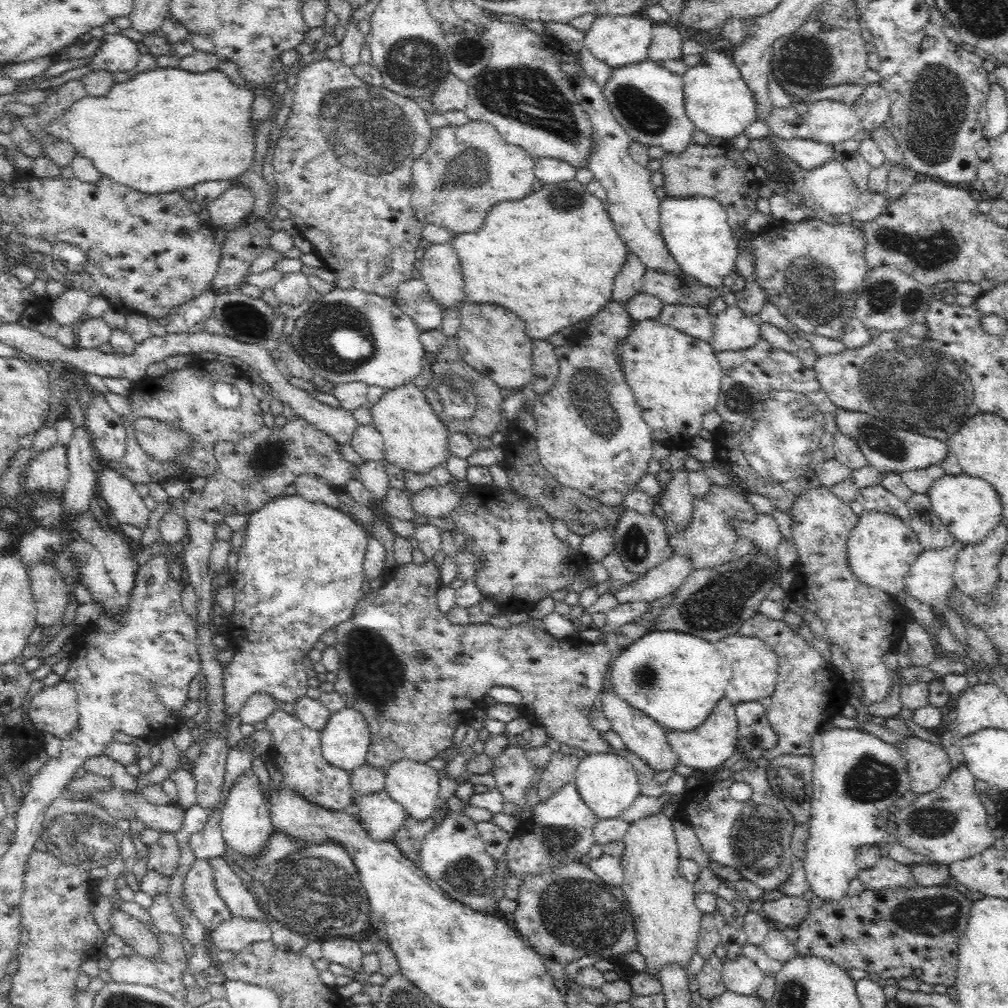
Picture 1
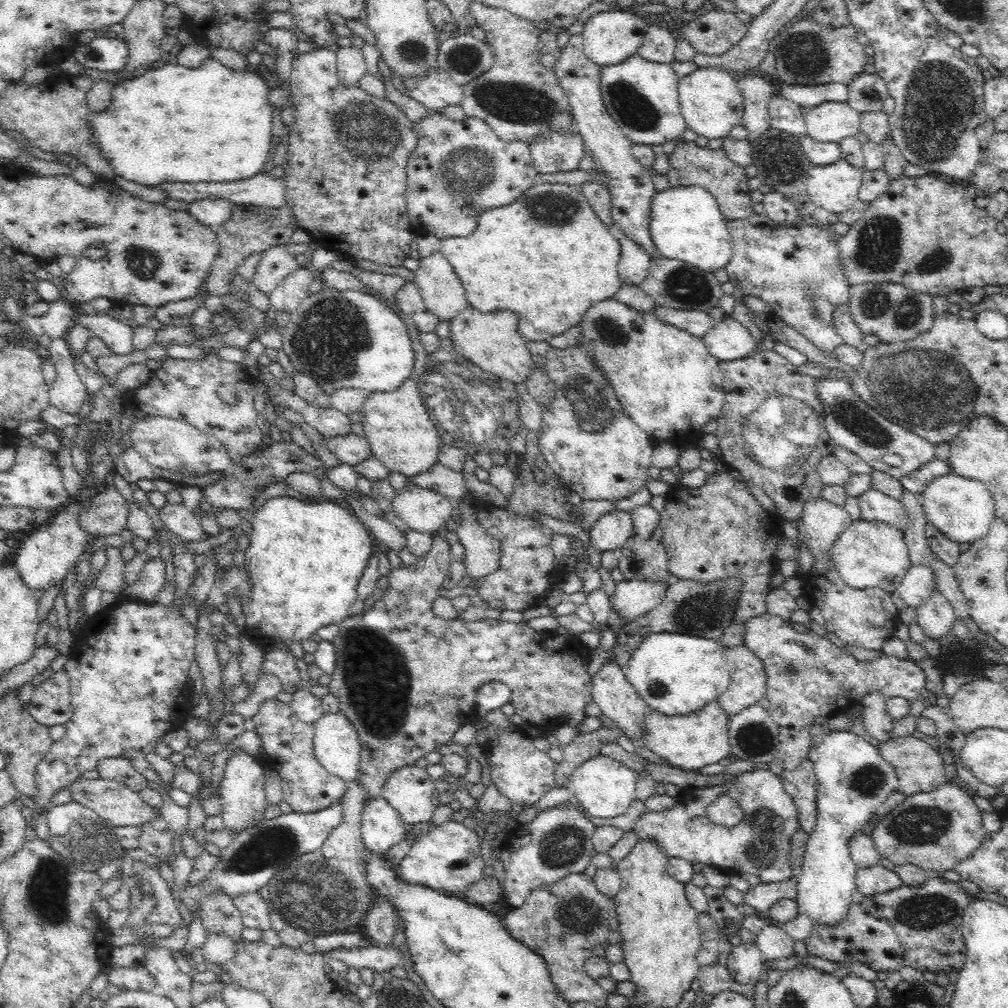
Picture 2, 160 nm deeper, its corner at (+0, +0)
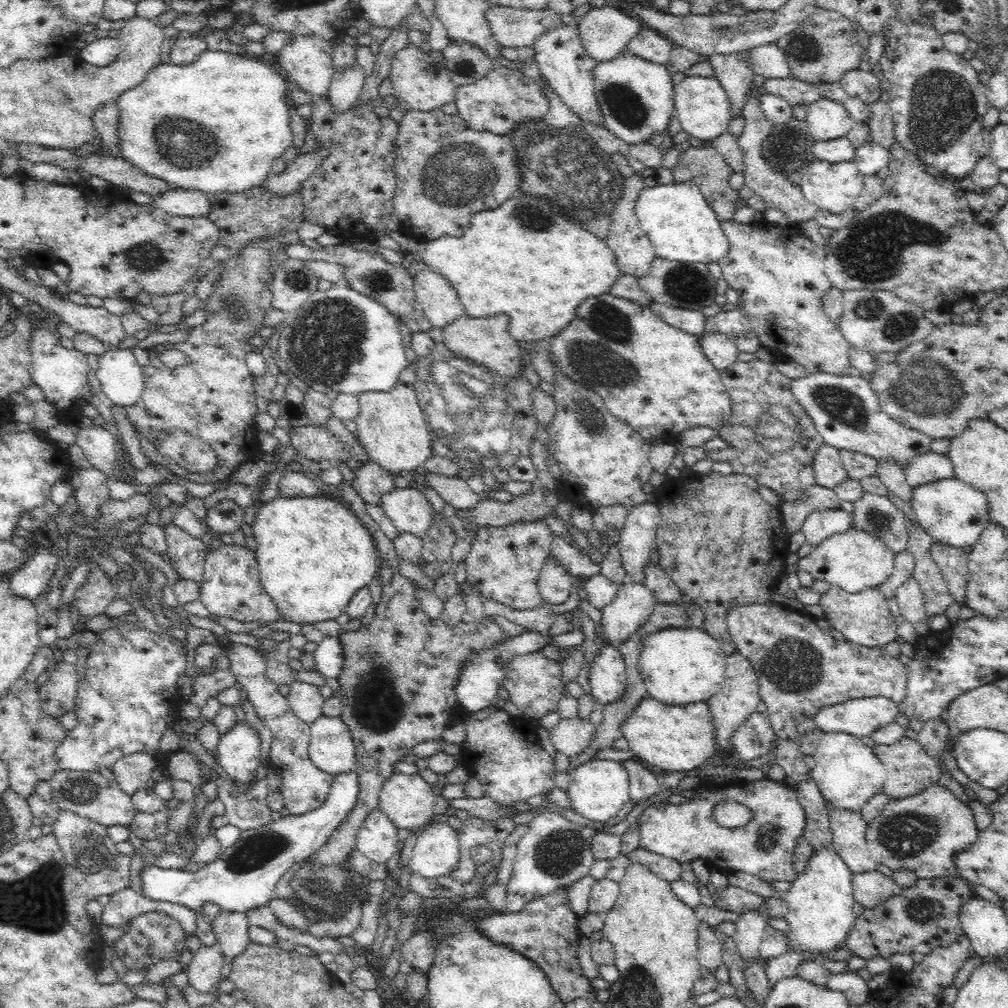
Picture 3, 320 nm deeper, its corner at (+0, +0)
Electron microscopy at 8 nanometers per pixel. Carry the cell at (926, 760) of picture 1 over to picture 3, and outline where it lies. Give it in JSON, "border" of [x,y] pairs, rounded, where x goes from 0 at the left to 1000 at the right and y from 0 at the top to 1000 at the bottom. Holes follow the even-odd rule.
{"border":[[[896,731],[893,736],[883,740],[869,738],[865,744],[878,763],[879,772],[873,786],[885,793],[896,793],[900,790],[913,788],[917,786],[918,782],[932,776],[934,771],[933,757],[926,754],[907,734]]]}

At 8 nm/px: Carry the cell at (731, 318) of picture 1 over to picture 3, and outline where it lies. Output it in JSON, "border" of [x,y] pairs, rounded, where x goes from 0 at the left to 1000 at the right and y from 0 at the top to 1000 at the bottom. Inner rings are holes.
{"border":[[[704,330],[698,332],[695,337],[696,348],[709,367],[718,369],[731,358],[731,351],[734,349],[730,345],[729,336],[718,331]]]}

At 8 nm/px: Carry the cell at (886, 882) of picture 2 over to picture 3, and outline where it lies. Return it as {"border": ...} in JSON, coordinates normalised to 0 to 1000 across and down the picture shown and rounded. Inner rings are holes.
{"border":[[[869,863],[846,867],[844,878],[847,895],[855,899],[856,903],[867,901],[895,884],[885,870]]]}

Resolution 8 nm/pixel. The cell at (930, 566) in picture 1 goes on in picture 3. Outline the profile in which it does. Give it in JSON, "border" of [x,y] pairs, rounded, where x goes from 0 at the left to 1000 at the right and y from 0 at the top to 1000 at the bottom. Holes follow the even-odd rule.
{"border":[[[902,573],[889,584],[887,592],[893,611],[903,617],[911,629],[917,630],[921,627],[922,619],[919,616],[918,591],[911,577]]]}

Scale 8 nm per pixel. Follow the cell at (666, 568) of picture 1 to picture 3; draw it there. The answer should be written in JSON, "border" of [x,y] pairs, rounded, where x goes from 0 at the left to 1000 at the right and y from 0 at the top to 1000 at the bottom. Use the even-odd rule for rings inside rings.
{"border":[[[621,576],[615,580],[609,595],[596,605],[598,610],[595,618],[600,627],[600,637],[614,642],[619,636],[622,636],[625,630],[645,613],[651,598],[645,584],[640,579]]]}

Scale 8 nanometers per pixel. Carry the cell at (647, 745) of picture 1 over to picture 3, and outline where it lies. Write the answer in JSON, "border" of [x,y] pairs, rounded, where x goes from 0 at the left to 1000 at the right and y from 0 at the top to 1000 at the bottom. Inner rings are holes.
{"border":[[[599,637],[584,664],[586,688],[596,700],[619,690],[622,667],[614,642]]]}

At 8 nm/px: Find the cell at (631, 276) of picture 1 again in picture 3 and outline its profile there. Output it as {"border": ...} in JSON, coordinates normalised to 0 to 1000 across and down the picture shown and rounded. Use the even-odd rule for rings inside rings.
{"border":[[[630,165],[631,170],[618,181],[616,193],[611,198],[604,216],[605,227],[602,238],[599,239],[603,247],[609,252],[611,261],[616,272],[626,272],[635,277],[645,269],[647,260],[652,256],[650,247],[641,235],[641,232],[634,226],[634,217],[630,214],[629,202],[631,194],[640,186],[637,167]]]}

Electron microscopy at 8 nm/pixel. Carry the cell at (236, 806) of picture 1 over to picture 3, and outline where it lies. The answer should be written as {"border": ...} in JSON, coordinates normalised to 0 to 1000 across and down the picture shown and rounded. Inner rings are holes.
{"border":[[[245,714],[234,716],[222,729],[218,730],[215,740],[216,758],[226,770],[234,774],[234,779],[247,777],[259,758],[259,732],[255,724]]]}

